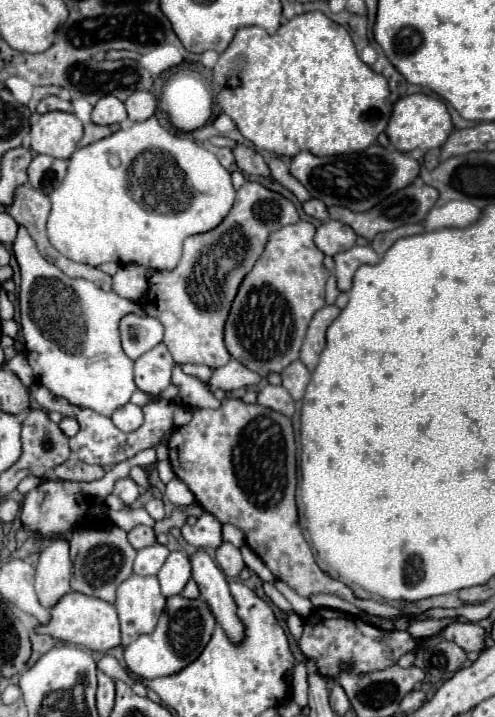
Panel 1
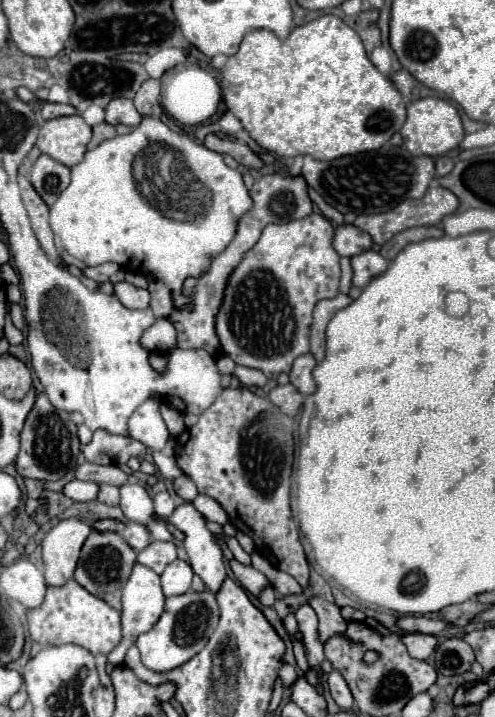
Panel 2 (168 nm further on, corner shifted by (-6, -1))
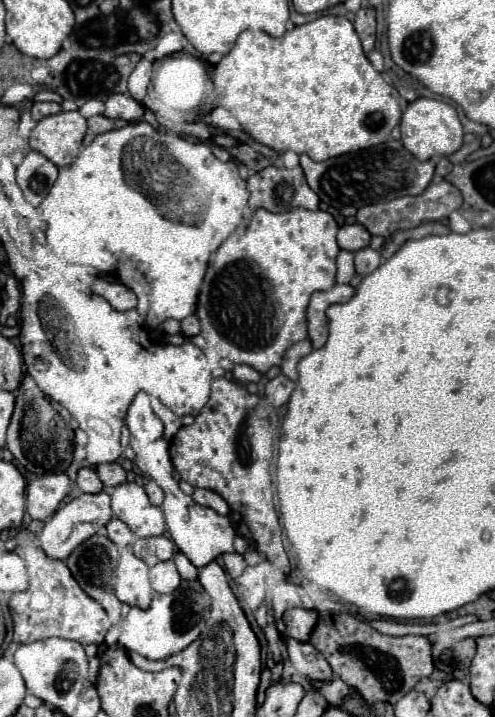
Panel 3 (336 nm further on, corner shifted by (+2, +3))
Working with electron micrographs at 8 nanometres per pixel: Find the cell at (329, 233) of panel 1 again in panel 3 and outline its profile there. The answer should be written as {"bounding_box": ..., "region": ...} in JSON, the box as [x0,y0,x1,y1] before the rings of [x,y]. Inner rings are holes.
{"bounding_box":[338,224,372,252],"region":[[[346,224],[338,230],[338,246],[350,252],[362,250],[370,244],[372,234],[362,224]]]}

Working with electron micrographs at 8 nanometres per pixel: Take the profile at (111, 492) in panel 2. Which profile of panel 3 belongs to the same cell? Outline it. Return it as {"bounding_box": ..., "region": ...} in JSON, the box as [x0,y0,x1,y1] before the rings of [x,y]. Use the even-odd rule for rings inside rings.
{"bounding_box":[76,468,104,494],"region":[[[80,468],[78,470],[78,476],[76,476],[76,486],[82,492],[88,492],[88,494],[96,494],[98,490],[104,488],[94,468]]]}

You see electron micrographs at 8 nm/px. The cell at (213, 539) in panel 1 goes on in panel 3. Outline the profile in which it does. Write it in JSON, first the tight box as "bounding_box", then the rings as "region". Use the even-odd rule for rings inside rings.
{"bounding_box":[222,552,246,578],"region":[[[236,552],[224,554],[222,560],[224,560],[224,566],[226,566],[226,570],[228,570],[228,574],[230,574],[232,578],[238,578],[238,576],[246,570],[246,562],[244,562],[244,558],[242,558],[240,554],[236,554]]]}

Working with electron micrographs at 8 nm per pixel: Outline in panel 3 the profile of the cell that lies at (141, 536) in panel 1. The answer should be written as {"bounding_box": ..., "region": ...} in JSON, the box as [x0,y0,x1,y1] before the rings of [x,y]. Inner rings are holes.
{"bounding_box":[106,518,134,548],"region":[[[112,518],[112,520],[108,522],[106,530],[108,530],[108,538],[110,538],[118,548],[124,548],[124,546],[128,546],[128,544],[134,540],[134,536],[130,534],[130,528],[128,528],[122,520],[118,520],[118,518]]]}

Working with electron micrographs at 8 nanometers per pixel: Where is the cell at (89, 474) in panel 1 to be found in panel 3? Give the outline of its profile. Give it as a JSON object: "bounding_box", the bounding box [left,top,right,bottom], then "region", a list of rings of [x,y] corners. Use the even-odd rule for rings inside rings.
{"bounding_box":[96,462,126,490],"region":[[[118,462],[100,464],[100,466],[96,466],[96,472],[98,472],[100,480],[104,482],[104,488],[106,490],[112,490],[114,486],[126,482],[126,472],[124,472],[124,468]]]}

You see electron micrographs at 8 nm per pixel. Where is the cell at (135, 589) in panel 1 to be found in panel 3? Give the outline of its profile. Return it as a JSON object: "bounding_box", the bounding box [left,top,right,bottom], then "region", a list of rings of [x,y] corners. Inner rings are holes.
{"bounding_box":[116,550,152,606],"region":[[[124,550],[118,560],[118,590],[116,598],[130,606],[150,606],[152,588],[148,582],[150,568],[144,560],[136,558],[130,550]]]}

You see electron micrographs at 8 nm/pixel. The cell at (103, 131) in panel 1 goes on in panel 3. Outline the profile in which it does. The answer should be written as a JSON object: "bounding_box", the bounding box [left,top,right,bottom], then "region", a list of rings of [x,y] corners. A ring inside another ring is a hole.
{"bounding_box":[84,114,114,144],"region":[[[98,114],[98,116],[92,116],[88,118],[88,132],[86,132],[86,138],[84,138],[84,144],[90,144],[98,134],[102,132],[108,132],[114,128],[114,120],[106,118],[104,114]]]}

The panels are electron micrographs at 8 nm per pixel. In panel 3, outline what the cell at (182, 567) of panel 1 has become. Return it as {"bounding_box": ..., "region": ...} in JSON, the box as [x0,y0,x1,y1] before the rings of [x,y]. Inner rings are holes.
{"bounding_box":[150,560,180,592],"region":[[[172,560],[158,562],[154,568],[150,568],[150,584],[156,592],[174,592],[180,584],[180,574]]]}

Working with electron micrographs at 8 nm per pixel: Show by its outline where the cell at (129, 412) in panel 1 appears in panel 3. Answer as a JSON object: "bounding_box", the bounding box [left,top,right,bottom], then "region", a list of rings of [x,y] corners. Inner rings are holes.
{"bounding_box":[126,392,164,444],"region":[[[138,392],[134,402],[130,404],[128,414],[126,414],[126,426],[132,434],[132,438],[136,438],[140,444],[150,444],[150,442],[162,438],[164,426],[154,416],[154,412],[150,408],[150,396],[146,392]]]}

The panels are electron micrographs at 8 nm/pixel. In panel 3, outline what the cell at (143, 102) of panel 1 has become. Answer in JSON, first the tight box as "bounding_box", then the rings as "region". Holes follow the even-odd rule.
{"bounding_box":[128,58,154,102],"region":[[[142,58],[128,78],[128,94],[132,98],[138,98],[138,102],[142,102],[146,96],[146,90],[148,90],[150,78],[152,78],[152,70],[154,70],[154,64],[148,62],[146,58]]]}

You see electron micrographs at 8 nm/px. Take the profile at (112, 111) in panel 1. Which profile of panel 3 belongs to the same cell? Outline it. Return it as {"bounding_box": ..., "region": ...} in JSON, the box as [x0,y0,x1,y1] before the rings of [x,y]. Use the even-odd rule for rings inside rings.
{"bounding_box":[104,94,144,122],"region":[[[112,94],[108,100],[106,100],[106,110],[104,114],[108,118],[124,118],[128,122],[138,122],[144,114],[144,106],[142,102],[134,100],[130,94]]]}

